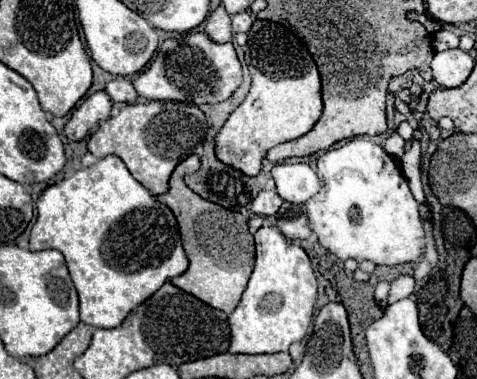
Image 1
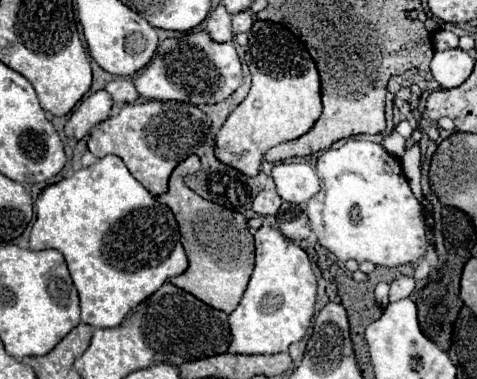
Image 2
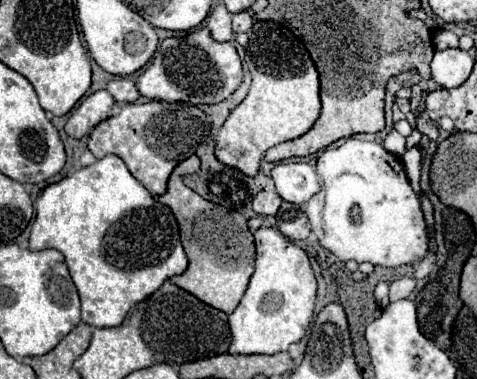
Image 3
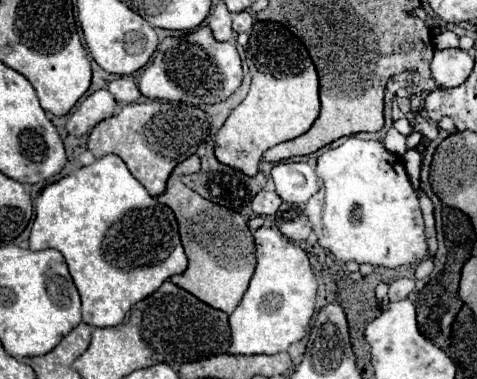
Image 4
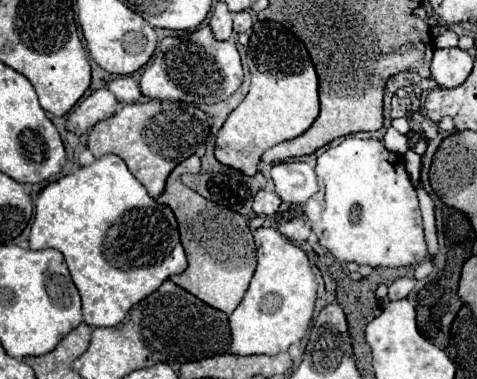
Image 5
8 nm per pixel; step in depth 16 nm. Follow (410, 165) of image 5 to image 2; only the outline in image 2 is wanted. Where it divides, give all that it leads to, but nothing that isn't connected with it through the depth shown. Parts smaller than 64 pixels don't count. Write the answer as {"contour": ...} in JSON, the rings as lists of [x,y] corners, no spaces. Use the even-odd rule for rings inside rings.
{"contour":[[[414,142],[412,148],[406,150],[406,154],[402,156],[402,168],[404,168],[404,174],[410,182],[410,188],[416,196],[416,200],[422,204],[424,202],[424,194],[422,194],[422,186],[420,186],[420,144]]]}

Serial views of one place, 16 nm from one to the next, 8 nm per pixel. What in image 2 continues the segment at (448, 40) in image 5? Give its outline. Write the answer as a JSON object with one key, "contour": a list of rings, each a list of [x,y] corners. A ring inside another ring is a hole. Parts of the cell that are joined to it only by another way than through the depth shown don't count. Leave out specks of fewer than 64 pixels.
{"contour":[[[438,30],[434,36],[434,48],[436,50],[448,50],[448,48],[458,48],[458,36],[450,30]]]}

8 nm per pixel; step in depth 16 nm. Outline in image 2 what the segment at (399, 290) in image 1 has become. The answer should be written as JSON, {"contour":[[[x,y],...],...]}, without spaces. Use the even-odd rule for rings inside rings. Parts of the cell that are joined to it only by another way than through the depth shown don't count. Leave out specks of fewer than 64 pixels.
{"contour":[[[400,276],[390,284],[390,304],[402,298],[408,298],[414,290],[414,278],[410,276]]]}

